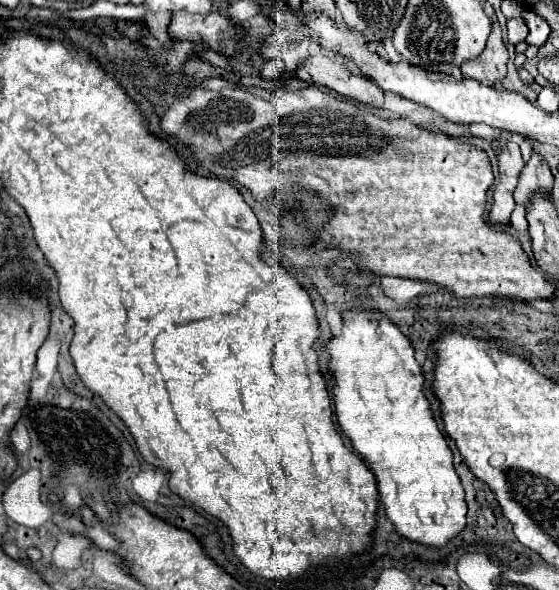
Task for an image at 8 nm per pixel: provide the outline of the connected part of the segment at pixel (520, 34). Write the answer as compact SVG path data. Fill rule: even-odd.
M516 17L516 19L510 19L510 21L508 21L508 33L506 33L508 43L518 45L520 41L526 39L526 35L528 35L528 27L526 27L526 23L522 21L522 17Z

